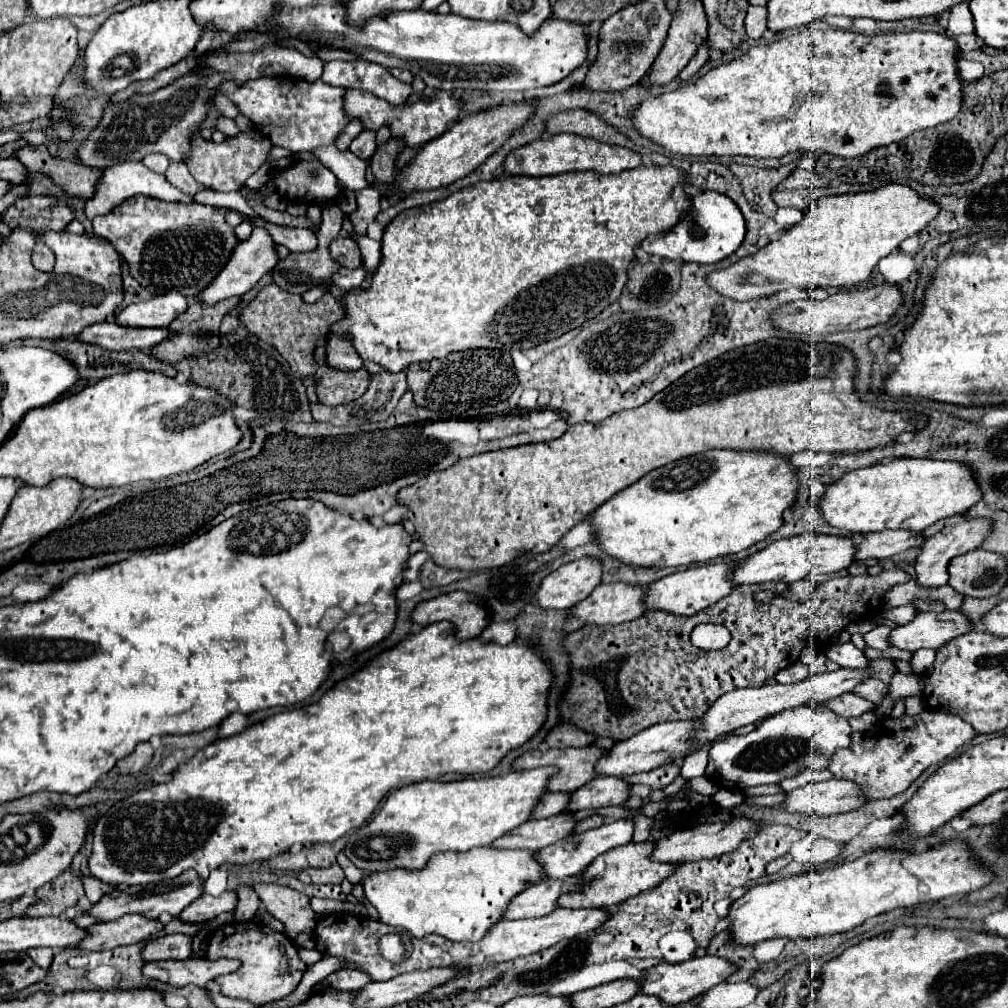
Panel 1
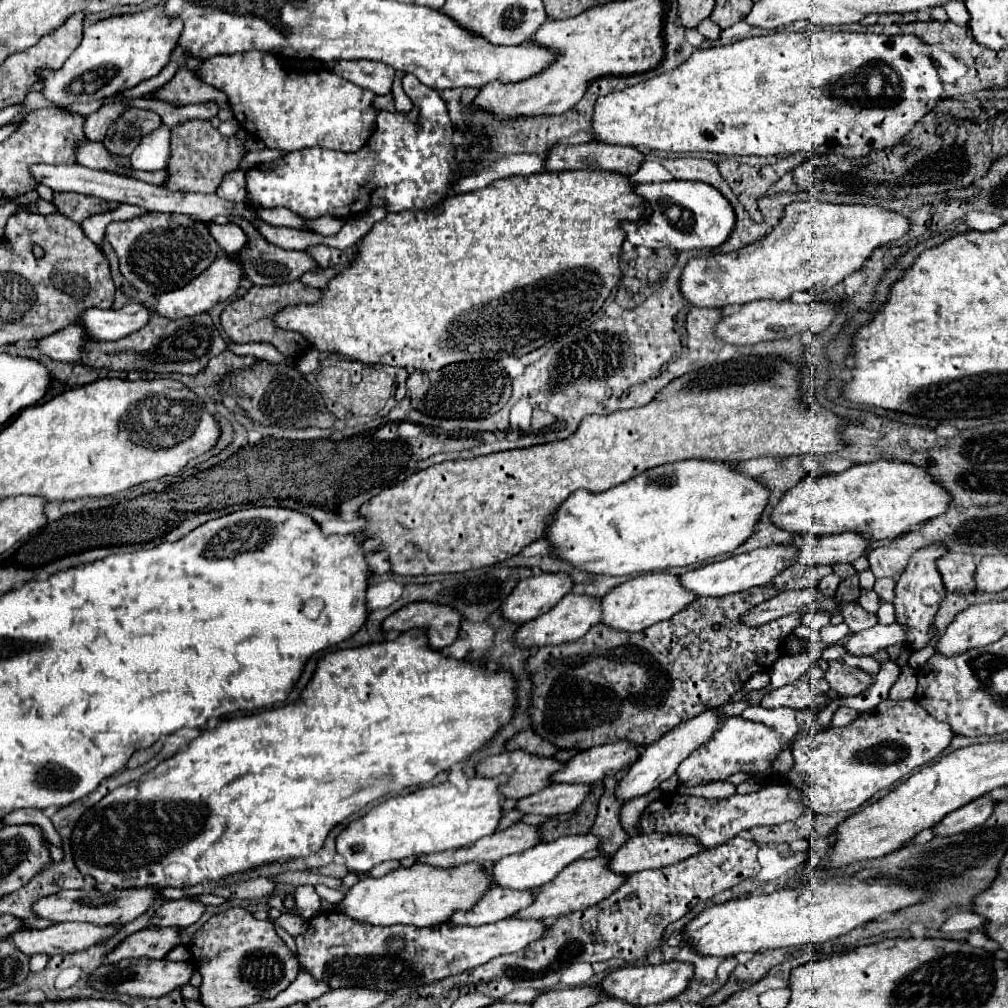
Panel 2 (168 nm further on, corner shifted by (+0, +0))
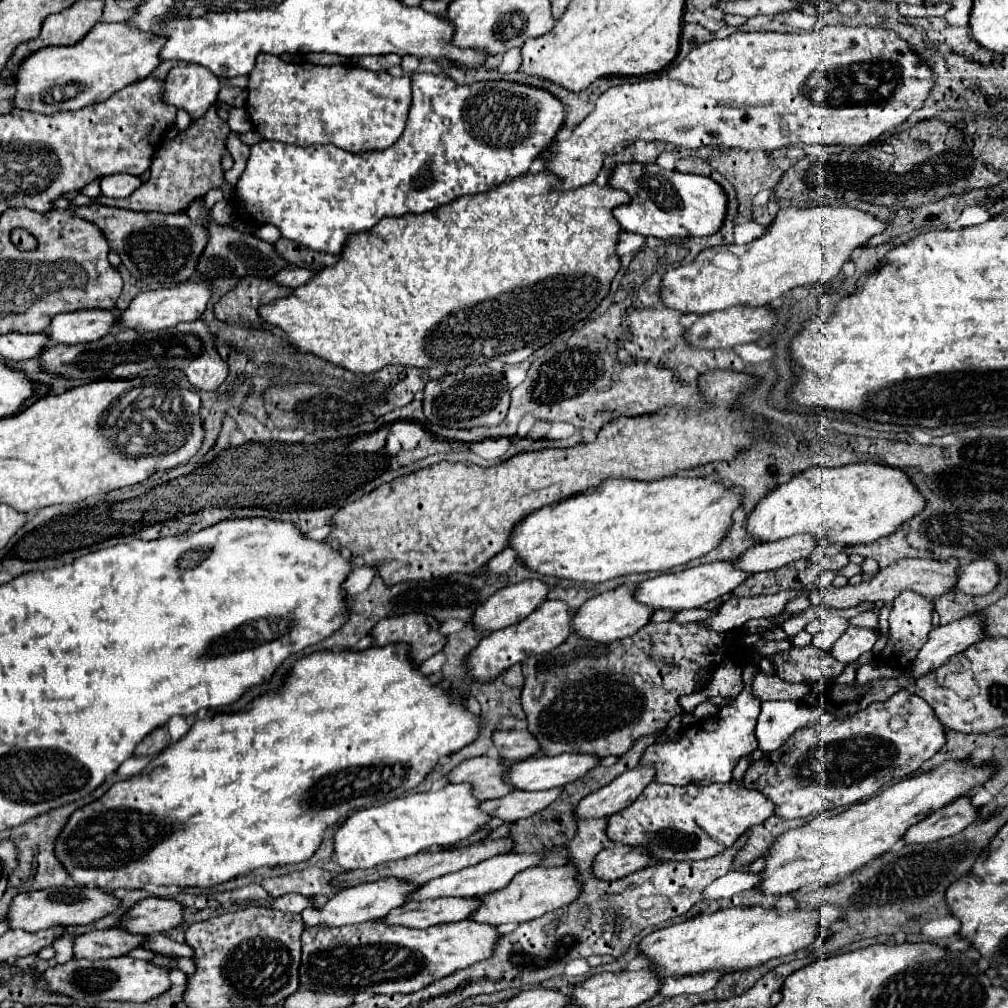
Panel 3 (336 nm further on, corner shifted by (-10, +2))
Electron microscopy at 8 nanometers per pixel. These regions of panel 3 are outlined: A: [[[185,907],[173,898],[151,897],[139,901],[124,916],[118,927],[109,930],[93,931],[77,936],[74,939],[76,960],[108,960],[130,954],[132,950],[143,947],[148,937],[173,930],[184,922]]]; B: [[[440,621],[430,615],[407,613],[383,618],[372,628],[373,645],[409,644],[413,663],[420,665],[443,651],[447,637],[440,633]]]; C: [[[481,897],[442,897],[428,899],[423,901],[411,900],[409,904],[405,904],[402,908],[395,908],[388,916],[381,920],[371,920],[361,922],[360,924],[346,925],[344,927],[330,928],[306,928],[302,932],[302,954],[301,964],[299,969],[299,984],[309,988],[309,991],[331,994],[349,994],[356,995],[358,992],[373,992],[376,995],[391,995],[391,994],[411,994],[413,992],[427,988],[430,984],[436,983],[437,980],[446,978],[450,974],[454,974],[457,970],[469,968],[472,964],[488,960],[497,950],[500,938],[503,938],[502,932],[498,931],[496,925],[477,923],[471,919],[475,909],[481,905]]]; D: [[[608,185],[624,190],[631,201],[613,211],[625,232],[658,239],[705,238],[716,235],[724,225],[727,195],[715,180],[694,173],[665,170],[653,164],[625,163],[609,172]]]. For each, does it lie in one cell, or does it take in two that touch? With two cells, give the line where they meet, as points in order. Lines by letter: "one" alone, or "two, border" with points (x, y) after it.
A: two, border (118, 926), (137, 934), (149, 936)
B: one
C: two, border (383, 919), (386, 923), (401, 924), (415, 928), (457, 922), (466, 918), (470, 919)
D: one

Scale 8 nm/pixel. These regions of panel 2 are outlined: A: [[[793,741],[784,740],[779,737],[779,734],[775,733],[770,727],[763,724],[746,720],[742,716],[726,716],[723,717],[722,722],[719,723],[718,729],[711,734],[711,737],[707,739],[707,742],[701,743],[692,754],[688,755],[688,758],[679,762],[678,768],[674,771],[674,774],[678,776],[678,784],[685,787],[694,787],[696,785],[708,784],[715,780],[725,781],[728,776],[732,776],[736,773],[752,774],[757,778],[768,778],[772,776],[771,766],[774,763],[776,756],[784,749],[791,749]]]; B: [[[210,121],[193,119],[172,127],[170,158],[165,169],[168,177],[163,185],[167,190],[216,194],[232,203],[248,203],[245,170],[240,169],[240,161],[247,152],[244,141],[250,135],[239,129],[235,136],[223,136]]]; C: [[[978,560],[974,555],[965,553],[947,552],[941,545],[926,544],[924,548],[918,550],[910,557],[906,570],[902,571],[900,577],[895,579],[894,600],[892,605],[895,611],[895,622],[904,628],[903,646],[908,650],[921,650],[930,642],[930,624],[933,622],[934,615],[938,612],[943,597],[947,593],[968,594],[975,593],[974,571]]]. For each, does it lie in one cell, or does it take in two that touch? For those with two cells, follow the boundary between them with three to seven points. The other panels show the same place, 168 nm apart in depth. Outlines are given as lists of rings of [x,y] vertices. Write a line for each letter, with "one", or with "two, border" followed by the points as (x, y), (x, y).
A: one
B: two, border (239, 169), (228, 171), (219, 183), (215, 193)
C: two, border (947, 552), (934, 563), (941, 578), (943, 588), (947, 592)

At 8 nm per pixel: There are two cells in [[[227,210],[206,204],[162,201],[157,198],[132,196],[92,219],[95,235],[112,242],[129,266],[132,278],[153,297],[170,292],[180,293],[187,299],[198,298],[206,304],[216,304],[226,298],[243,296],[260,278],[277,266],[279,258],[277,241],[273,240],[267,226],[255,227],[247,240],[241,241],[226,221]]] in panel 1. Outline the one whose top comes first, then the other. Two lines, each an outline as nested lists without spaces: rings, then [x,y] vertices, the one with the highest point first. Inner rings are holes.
[[[132,196],[92,219],[95,235],[112,242],[129,266],[132,278],[153,297],[170,292],[180,293],[187,299],[196,298],[210,286],[214,278],[225,269],[234,248],[241,241],[226,221],[227,210],[206,204],[162,201],[157,198]]]
[[[267,226],[255,227],[252,235],[247,240],[240,241],[236,245],[234,253],[232,253],[221,274],[218,274],[210,286],[207,286],[197,298],[203,300],[206,304],[212,305],[233,296],[242,297],[258,283],[260,278],[271,272],[274,266],[277,266],[278,261],[281,260],[277,247],[277,241],[273,240]]]

